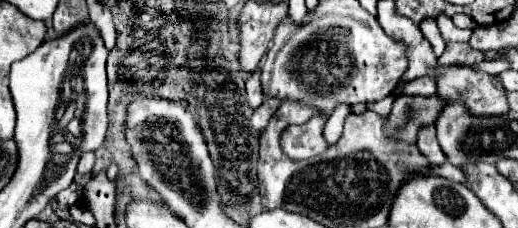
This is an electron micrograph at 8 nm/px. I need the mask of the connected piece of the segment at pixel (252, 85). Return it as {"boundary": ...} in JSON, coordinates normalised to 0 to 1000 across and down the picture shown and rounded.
{"boundary":[[[500,307],[492,325],[485,325],[477,342],[477,456],[492,482],[508,456],[508,412],[504,412],[504,377],[500,377]]]}

